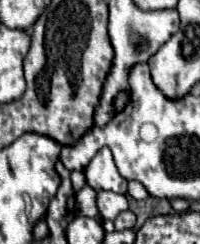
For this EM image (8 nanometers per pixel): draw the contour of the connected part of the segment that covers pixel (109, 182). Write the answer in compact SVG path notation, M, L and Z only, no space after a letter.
M101 148L93 160L85 168L85 178L87 184L93 190L111 190L117 194L127 194L127 180L121 178L113 164L113 156L109 148Z

